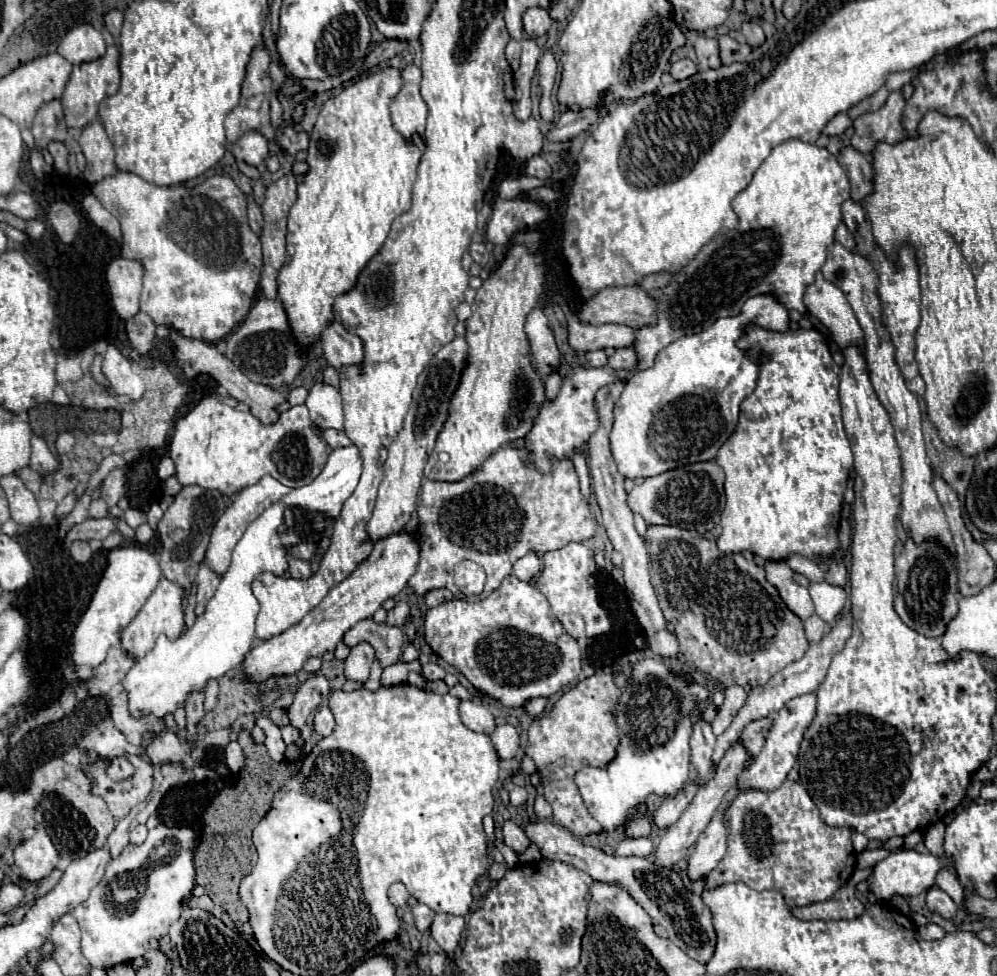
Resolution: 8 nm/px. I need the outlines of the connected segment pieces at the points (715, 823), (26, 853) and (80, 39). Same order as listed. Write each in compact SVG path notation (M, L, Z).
M717 814L707 824L707 830L699 836L695 850L689 856L689 878L695 882L701 876L707 876L723 858L727 850L727 828L723 814Z
M37 828L29 840L23 840L15 848L13 860L15 866L21 870L21 880L39 882L49 876L49 870L53 870L59 854L51 838L47 838L47 832L43 828Z
M79 24L65 34L57 52L71 64L91 62L105 54L105 40L91 24Z

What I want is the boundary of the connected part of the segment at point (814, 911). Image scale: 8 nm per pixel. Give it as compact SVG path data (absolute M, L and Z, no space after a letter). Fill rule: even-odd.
M851 884L841 886L841 890L827 902L817 902L811 906L791 908L791 914L799 920L851 920L863 914L863 904L857 904L855 888Z

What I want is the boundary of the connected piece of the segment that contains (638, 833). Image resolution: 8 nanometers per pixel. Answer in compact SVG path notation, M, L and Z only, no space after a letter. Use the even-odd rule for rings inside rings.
M639 804L635 810L631 810L627 822L625 822L625 834L627 838L641 838L651 834L651 818L647 816L647 804Z

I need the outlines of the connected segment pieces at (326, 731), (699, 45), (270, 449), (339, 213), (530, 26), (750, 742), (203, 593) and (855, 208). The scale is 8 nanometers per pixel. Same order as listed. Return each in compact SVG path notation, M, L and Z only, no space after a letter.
M321 706L313 718L313 730L319 736L329 736L333 732L333 728L335 728L335 718L333 718L329 706Z
M701 34L695 40L695 52L697 52L699 68L719 68L721 66L719 46L717 46L715 38L707 38L705 34Z
M216 395L205 396L187 416L175 424L169 458L175 464L175 478L183 486L203 486L233 496L261 476L271 474L291 488L299 488L317 478L328 458L325 442L311 428L305 406L293 406L281 414L277 424L263 426L249 412L239 412Z
M385 68L377 74L359 78L323 104L311 130L307 148L309 172L305 174L303 184L297 186L297 202L289 210L287 260L277 278L279 300L287 310L291 334L299 338L303 350L311 348L321 338L323 328L335 320L335 296L345 294L355 286L361 270L381 250L395 216L401 216L411 206L411 190L425 144L421 136L413 136L411 142L407 142L391 124L389 104L401 90L401 84L401 72L395 68Z
M527 8L523 14L523 30L527 32L527 36L535 38L535 36L545 36L549 26L551 26L551 18L549 12L545 8Z
M761 718L761 720L751 722L751 724L743 730L739 742L741 742L749 752L751 752L751 756L759 754L759 750L763 748L765 734L767 734L769 728L771 728L771 718Z
M201 564L199 574L197 574L197 604L195 604L195 614L203 614L209 598L215 594L217 586L219 586L219 576L213 574L205 564Z
M847 200L847 202L843 204L843 222L845 222L845 226L847 226L851 232L855 232L857 226L859 226L863 220L865 220L865 210L863 210L863 206L857 204L857 202L853 202L853 200Z

